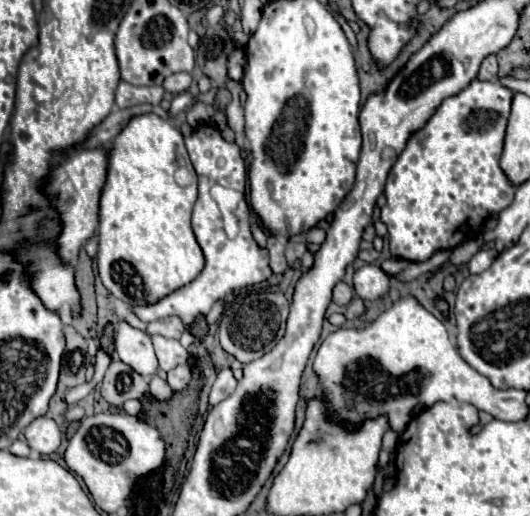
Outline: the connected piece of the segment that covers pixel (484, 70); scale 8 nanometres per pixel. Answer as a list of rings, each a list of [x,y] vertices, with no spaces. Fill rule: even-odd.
[[[490,55],[484,59],[480,67],[478,81],[496,81],[496,75],[498,75],[498,61],[496,61],[496,55]]]

